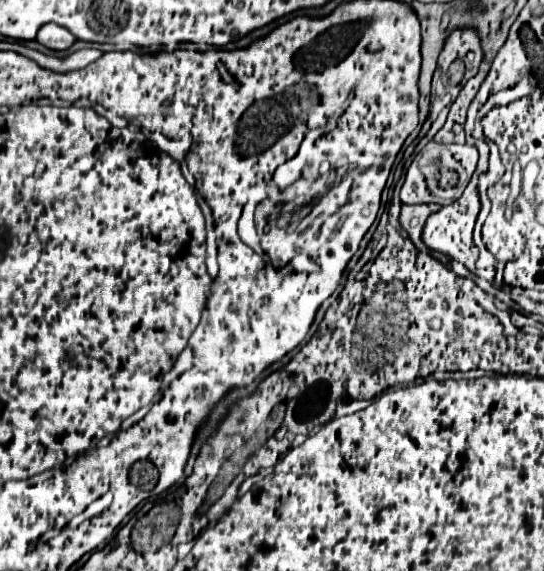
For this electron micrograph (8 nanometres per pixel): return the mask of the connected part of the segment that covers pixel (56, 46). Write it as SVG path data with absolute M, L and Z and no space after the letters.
M45 24L37 34L37 42L43 44L45 48L49 48L49 50L61 52L61 50L71 48L75 38L73 38L73 34L69 34L69 30L61 28L57 24Z

